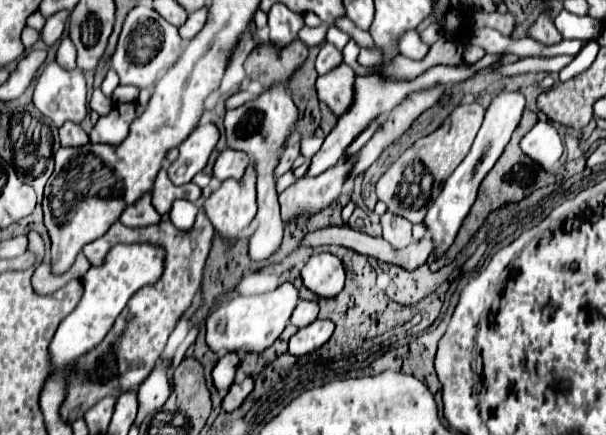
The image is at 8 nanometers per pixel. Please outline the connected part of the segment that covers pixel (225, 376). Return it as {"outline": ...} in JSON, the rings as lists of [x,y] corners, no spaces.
{"outline":[[[224,355],[218,359],[218,363],[212,369],[212,383],[218,391],[224,391],[232,385],[238,361],[240,361],[238,355]]]}

